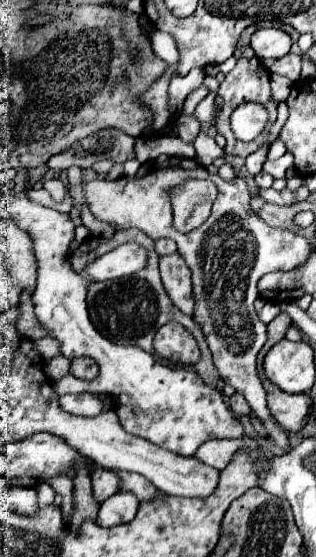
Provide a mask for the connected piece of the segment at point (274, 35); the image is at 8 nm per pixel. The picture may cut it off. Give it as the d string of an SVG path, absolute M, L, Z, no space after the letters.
M259 29L251 35L251 49L259 59L279 59L289 53L291 37L281 29Z

